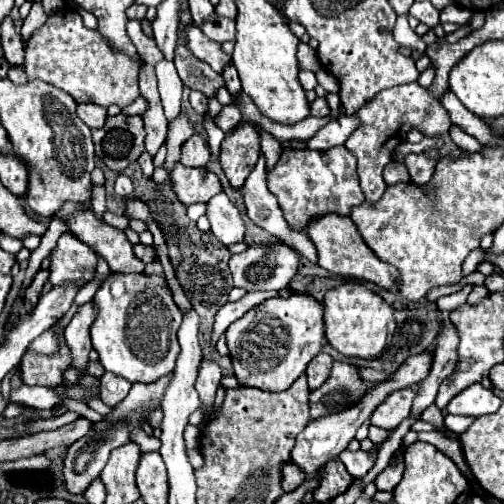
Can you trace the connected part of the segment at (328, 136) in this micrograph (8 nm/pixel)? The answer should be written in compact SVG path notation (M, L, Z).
M342 117L332 119L328 125L324 125L314 137L306 141L306 147L316 151L326 151L336 145L344 145L344 141L350 137L350 133L358 127L358 119L354 117Z

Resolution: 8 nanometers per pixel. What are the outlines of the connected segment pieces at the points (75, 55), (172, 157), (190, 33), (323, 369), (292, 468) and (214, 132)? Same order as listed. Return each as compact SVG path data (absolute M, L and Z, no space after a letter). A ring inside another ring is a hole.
M60 9L52 13L26 41L28 79L46 81L70 93L78 103L94 103L100 107L130 105L140 95L138 71L140 63L114 51L98 31L84 27L82 17L74 9Z
M180 113L178 119L168 125L168 139L166 139L166 143L168 143L168 155L166 155L166 163L164 163L168 171L170 171L172 165L180 159L180 147L182 147L182 143L184 143L190 135L194 135L194 129L192 129L192 125L188 123L188 117Z
M186 25L182 29L182 35L186 39L186 47L190 47L192 55L196 55L198 59L202 59L204 63L208 63L214 71L222 71L222 67L226 63L230 63L230 55L222 53L220 45L214 43L212 39L208 39L202 29L198 29L196 25Z
M320 353L318 357L314 357L308 367L306 367L306 377L308 377L308 385L310 389L318 389L328 377L330 377L330 367L334 365L334 359L326 353Z
M293 462L283 464L281 486L284 492L288 493L297 489L304 481L306 476Z
M212 118L205 119L203 126L208 136L208 144L212 156L218 158L220 155L221 142L224 140L225 133L214 123Z

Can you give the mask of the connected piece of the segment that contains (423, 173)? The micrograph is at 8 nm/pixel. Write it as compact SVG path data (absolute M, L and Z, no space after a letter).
M410 153L410 155L404 157L404 165L408 167L410 177L412 177L414 183L428 183L428 179L430 179L432 173L434 173L436 161L426 159L422 153L420 153L420 155Z

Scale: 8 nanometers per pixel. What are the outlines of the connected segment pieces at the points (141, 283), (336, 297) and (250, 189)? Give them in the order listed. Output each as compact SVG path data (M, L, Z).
M110 273L96 291L92 307L96 319L90 327L90 339L106 371L130 383L152 383L174 369L180 353L176 333L182 323L182 311L176 307L172 291L162 275Z
M344 283L330 289L324 297L324 329L328 343L346 357L378 359L392 337L396 323L388 303L360 283Z
M262 155L258 159L254 171L250 173L250 177L246 179L246 183L242 187L242 195L244 195L246 209L248 209L248 217L252 221L256 221L258 227L266 229L268 233L272 233L278 239L282 239L286 245L296 249L308 261L316 263L314 243L304 233L294 231L288 225L288 221L284 219L284 213L282 213L282 209L278 205L278 199L268 191L264 163L266 163L266 157Z

